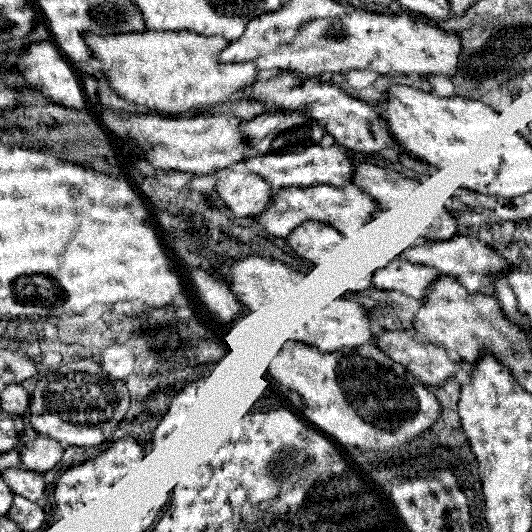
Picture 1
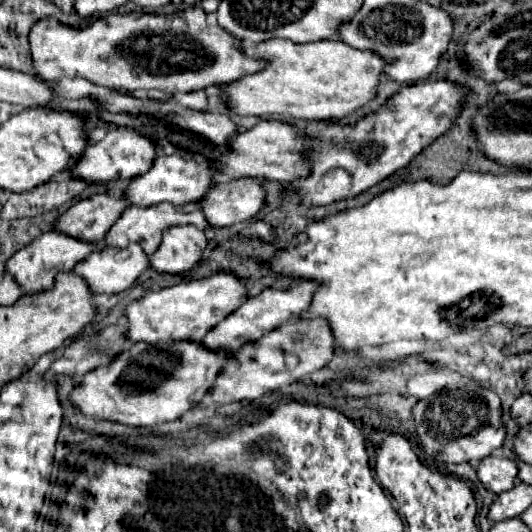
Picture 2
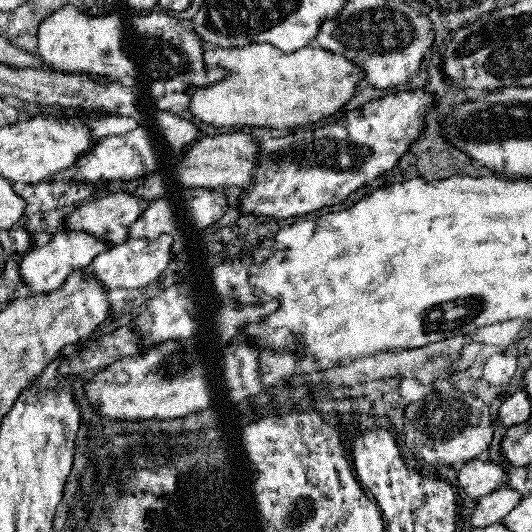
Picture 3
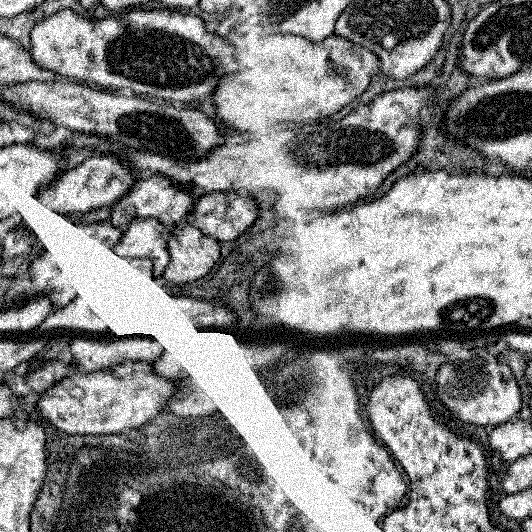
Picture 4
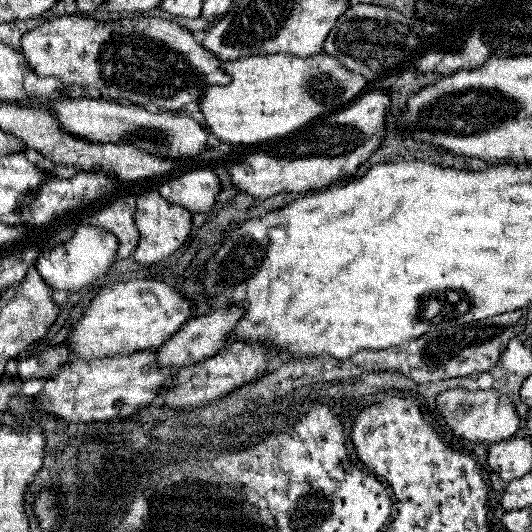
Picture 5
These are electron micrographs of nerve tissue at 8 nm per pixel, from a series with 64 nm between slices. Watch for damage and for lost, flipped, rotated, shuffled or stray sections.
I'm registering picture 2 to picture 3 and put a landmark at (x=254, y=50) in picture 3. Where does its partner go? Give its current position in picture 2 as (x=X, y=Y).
(x=271, y=45)

